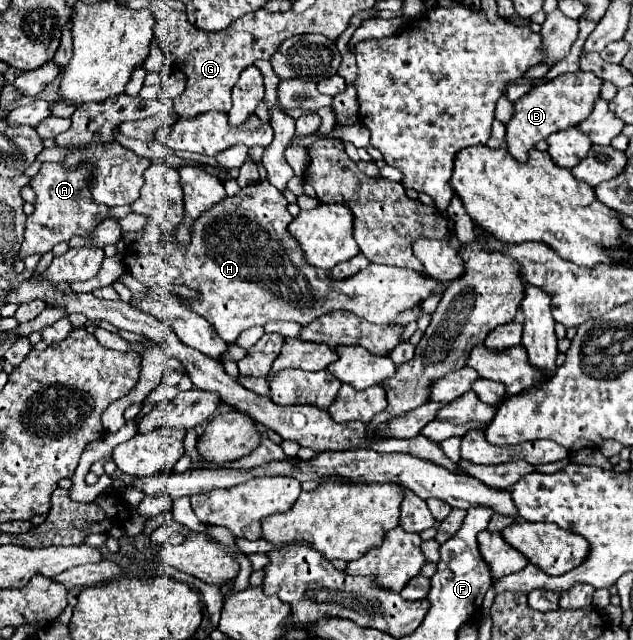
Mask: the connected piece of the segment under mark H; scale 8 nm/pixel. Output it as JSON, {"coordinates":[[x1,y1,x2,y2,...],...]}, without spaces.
{"coordinates":[[153,163,145,169,143,177,145,185,141,189,141,197,131,205,131,211,147,217,147,223,143,227,141,237,133,241,125,251,127,271,145,287,161,287,165,291,171,291,171,287,175,285,185,285,189,289,195,289,199,297,195,301,183,301,183,303,193,313,207,319,221,335,221,339,227,343,233,343,241,335,241,331,255,325,265,325,269,321,281,319,281,321,295,321,301,327,305,327,315,319,319,319,321,315,341,309,355,313,357,317,363,317,369,323,387,325,403,309,409,309,419,301,425,301,439,285,439,281,423,277,413,269,401,269,393,265,389,267,369,263,365,269,347,279,333,279,331,271,309,265,305,261,301,245,287,231,287,225,293,219,293,215,287,211,287,199,269,181,259,181,255,185,243,187,237,195,225,197,209,211,205,211,191,229,191,245,181,249,173,245,171,247,161,245,161,233,169,233,175,225,179,225,179,221,183,221,183,191,179,185,179,173,167,163]]}

